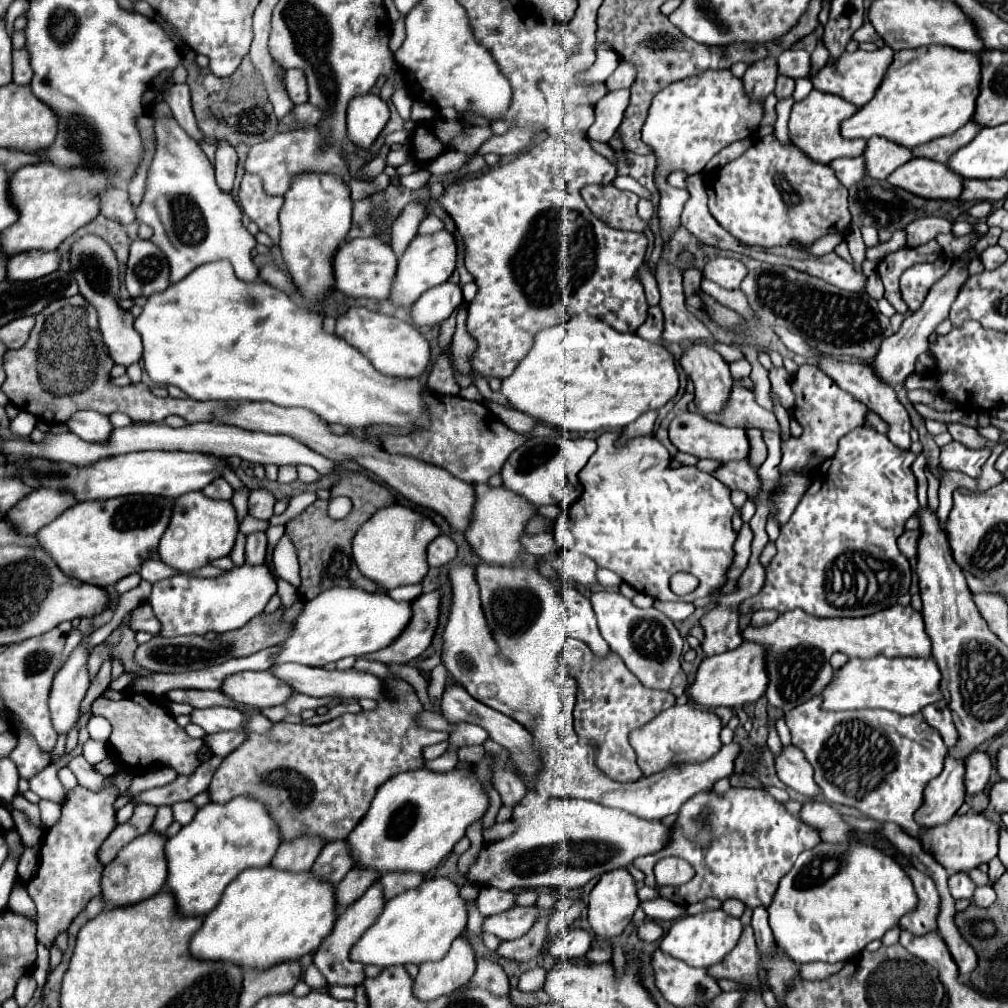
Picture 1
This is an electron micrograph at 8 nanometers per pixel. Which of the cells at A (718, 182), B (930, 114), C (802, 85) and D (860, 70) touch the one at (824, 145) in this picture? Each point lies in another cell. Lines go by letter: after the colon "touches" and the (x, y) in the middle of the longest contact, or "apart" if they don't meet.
A: touches (808, 154)
B: touches (845, 135)
C: touches (806, 96)
D: touches (838, 95)

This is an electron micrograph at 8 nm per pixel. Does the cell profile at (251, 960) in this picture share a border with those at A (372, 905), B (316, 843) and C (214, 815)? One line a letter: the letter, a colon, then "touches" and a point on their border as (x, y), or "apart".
A: touches (329, 933)
B: touches (288, 870)
C: touches (233, 880)

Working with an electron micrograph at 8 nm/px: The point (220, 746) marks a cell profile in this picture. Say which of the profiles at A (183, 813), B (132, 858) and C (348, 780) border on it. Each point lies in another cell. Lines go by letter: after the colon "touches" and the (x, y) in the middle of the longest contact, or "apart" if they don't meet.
A: apart
B: apart
C: touches (237, 747)

